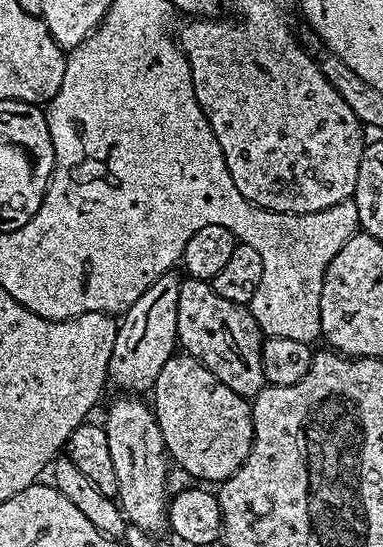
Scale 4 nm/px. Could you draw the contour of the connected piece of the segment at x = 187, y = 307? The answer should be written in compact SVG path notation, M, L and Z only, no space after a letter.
M184 277L179 283L179 295L177 296L177 332L179 333L178 345L192 358L196 358L225 388L233 388L242 398L251 400L256 394L263 391L268 385L261 368L261 356L263 355L264 335L255 317L251 315L247 306L237 304L233 300L225 300L225 296L217 296L217 292L211 287L210 281L202 278Z

